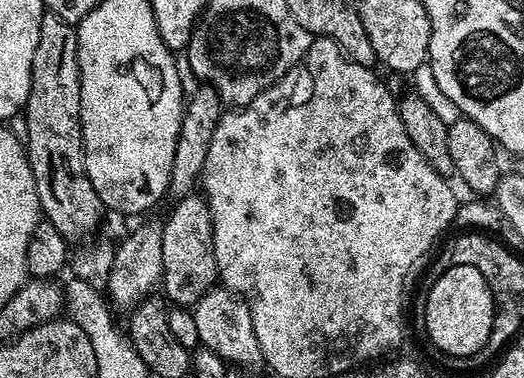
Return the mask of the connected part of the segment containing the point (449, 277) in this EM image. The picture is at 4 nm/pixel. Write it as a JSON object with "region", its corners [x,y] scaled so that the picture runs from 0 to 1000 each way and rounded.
{"region":[[[863,698],[819,765],[813,796],[815,902],[849,931],[855,947],[906,939],[906,929],[929,907],[941,862],[941,783],[937,759],[929,759],[929,738],[922,738],[906,706]]]}

